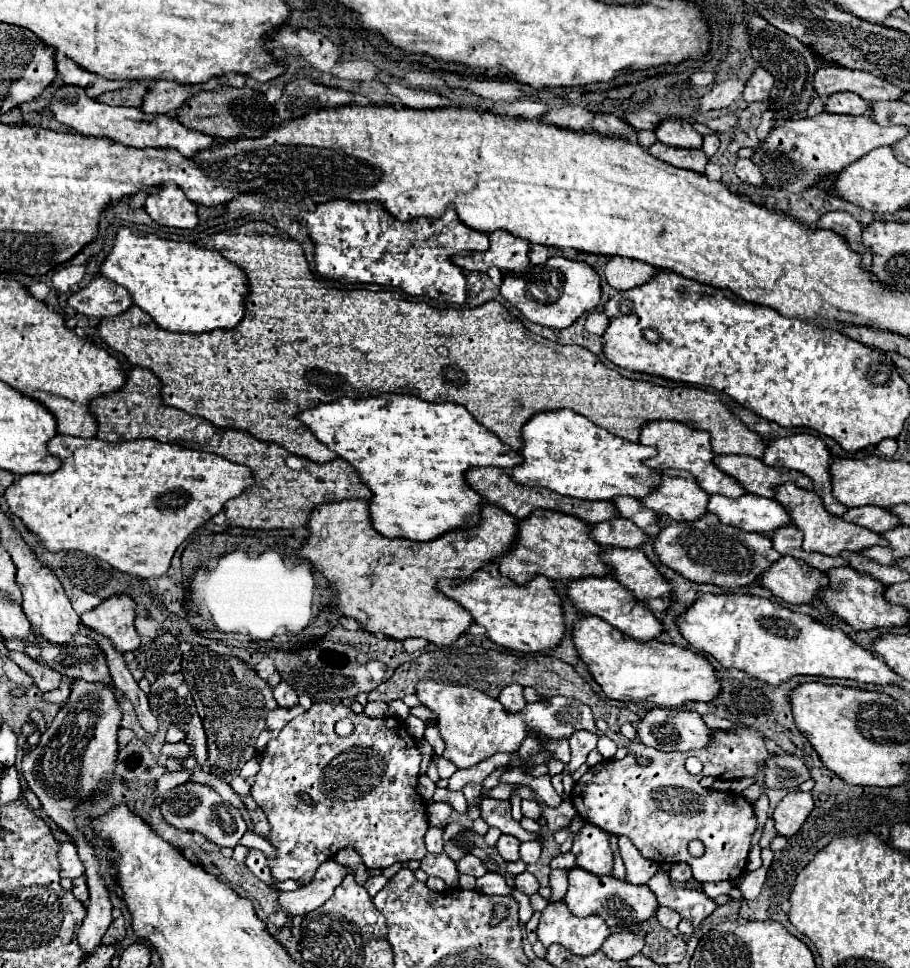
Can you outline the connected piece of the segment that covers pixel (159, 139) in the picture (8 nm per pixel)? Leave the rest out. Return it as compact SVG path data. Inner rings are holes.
M62 85L50 99L50 107L48 111L52 113L54 119L60 119L62 125L74 129L80 135L102 135L108 137L116 143L122 143L126 147L138 147L138 149L146 149L146 147L172 147L178 149L184 157L190 159L190 155L196 155L198 151L216 145L214 137L198 133L194 129L184 127L182 123L178 123L174 117L170 115L146 115L136 107L110 107L104 103L98 103L96 99L86 97L84 89L78 85Z

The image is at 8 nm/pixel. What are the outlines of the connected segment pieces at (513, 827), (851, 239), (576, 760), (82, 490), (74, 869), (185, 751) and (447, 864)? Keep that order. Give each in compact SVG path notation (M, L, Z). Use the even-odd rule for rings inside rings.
M484 799L480 805L480 817L490 825L498 827L502 833L514 835L520 841L532 841L536 839L534 833L526 833L518 821L510 815L510 801L498 801L498 799Z
M830 211L830 213L826 213L826 215L820 217L820 221L818 221L816 227L820 227L820 229L830 229L830 231L836 231L838 235L846 237L848 245L850 245L854 251L866 255L864 261L862 261L862 265L864 265L866 269L870 269L870 265L872 265L872 255L870 255L870 251L862 245L862 239L860 239L862 225L860 225L854 217L850 217L846 211Z
M576 731L568 741L570 741L570 747L572 747L572 761L568 763L568 775L570 775L570 773L576 771L582 763L586 763L588 753L596 747L598 735L594 735L594 733L590 733L590 731Z
M56 435L48 449L62 461L62 467L50 475L20 477L4 499L14 515L44 543L48 551L82 551L100 557L114 569L136 577L160 577L168 571L174 551L190 533L220 513L228 499L238 497L254 485L254 477L246 465L232 463L220 455L138 439L128 443L106 443L100 439L82 439Z
M66 841L58 849L58 861L60 861L60 877L66 879L76 879L84 875L82 861L76 855L76 845L72 841Z
M181 741L173 744L165 743L161 748L160 756L183 758L188 756L194 757L194 754L189 746L184 741Z
M442 851L438 855L426 855L422 861L420 861L420 869L426 871L428 875L432 877L440 877L446 881L448 887L458 887L458 871L456 871L456 863L450 861L450 857Z

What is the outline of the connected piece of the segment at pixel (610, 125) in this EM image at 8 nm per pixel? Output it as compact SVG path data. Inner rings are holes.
M594 111L592 127L604 135L616 135L616 137L628 137L634 131L620 117L616 117L614 113L606 113L606 111Z

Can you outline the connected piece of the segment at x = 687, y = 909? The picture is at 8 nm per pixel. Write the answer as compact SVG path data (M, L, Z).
M658 871L648 881L650 891L654 891L660 905L670 907L680 913L680 917L686 917L696 925L704 921L718 905L704 893L696 889L682 889L682 887L670 887L670 877L662 871Z

